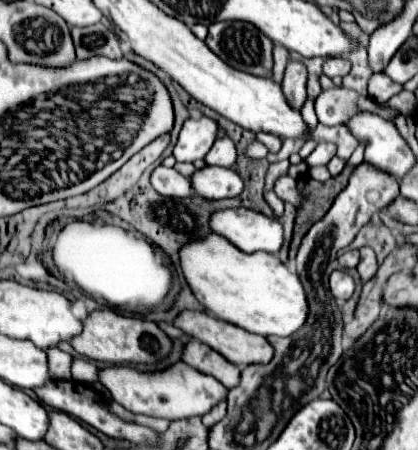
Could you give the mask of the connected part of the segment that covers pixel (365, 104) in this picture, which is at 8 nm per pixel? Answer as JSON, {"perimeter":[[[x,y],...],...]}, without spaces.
{"perimeter":[[[343,86],[323,90],[319,98],[315,100],[315,112],[321,124],[325,126],[335,126],[343,124],[345,118],[351,118],[357,110],[367,110],[367,112],[379,112],[375,102],[371,98],[359,96],[353,90],[345,90]]]}

